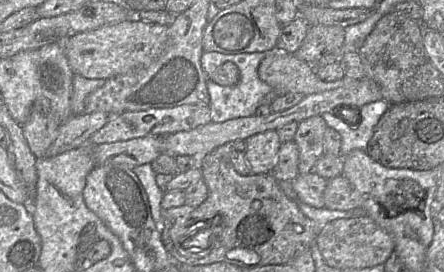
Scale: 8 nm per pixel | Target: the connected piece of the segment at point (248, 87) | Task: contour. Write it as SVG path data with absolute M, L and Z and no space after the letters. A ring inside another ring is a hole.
M203 52L201 56L201 66L206 76L209 78L207 82L208 93L210 96L209 106L211 109L212 122L224 122L229 119L248 117L256 114L259 105L263 104L263 100L272 91L272 87L262 81L258 75L258 67L260 62L265 58L266 52L241 53L241 54L224 54L220 52ZM226 62L234 63L240 71L240 80L236 85L223 86L210 80L211 74Z

